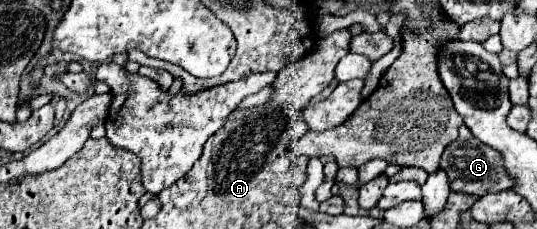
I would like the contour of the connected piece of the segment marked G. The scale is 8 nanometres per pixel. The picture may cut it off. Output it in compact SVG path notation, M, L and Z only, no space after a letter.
M474 136L470 140L454 140L454 142L450 142L446 146L442 158L440 158L440 168L448 174L450 190L472 194L472 196L478 196L478 198L484 196L484 194L490 194L490 192L508 190L514 184L514 180L508 178L508 174L504 174L504 170L502 170L500 154L496 150L492 150L490 146L484 146Z

